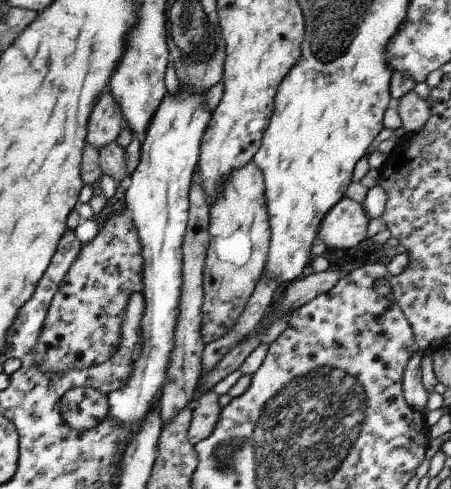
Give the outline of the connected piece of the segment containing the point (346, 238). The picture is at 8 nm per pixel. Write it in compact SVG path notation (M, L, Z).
M342 198L322 220L317 238L328 248L354 248L367 239L369 220L362 203Z

